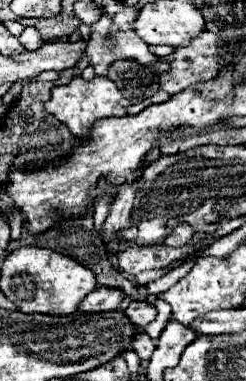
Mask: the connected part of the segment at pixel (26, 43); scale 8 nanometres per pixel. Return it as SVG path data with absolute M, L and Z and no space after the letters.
M25 27L19 41L21 41L21 45L25 49L37 49L39 45L43 45L43 39L41 39L41 35L39 35L39 31L35 27Z

